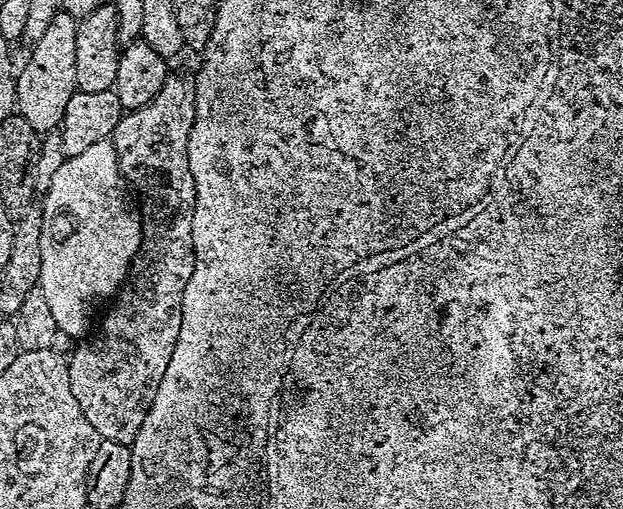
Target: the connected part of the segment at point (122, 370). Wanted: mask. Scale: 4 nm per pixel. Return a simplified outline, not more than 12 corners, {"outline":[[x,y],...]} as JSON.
{"outline":[[174,71],[111,137],[143,235],[68,357],[102,440],[155,402],[195,270],[187,142],[195,79]]}

